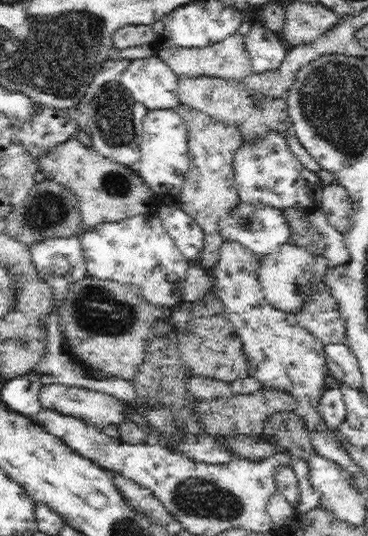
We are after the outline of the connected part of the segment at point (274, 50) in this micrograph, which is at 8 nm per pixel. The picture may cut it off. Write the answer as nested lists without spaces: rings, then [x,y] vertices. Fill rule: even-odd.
[[[257,21],[245,35],[245,41],[253,64],[253,74],[277,73],[288,54],[288,47],[279,35]]]

